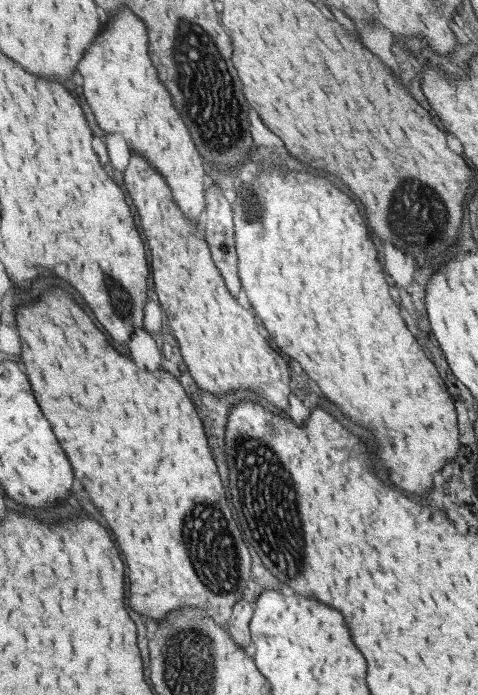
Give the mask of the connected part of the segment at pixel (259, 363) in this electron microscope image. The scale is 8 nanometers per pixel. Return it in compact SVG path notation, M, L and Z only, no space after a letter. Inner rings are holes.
M132 154L130 164L124 174L124 184L128 190L128 196L132 198L132 204L138 212L138 222L144 230L148 242L149 263L152 266L152 274L156 294L163 313L165 322L172 327L172 336L178 341L181 357L186 363L192 381L200 390L210 394L228 394L235 390L250 390L254 396L262 400L270 400L272 406L280 410L288 410L289 396L292 394L290 386L290 372L282 352L277 350L264 333L261 321L252 310L246 311L226 288L224 279L220 275L217 266L212 262L208 244L204 240L203 219L192 222L177 207L171 190L168 188L162 175L138 154Z

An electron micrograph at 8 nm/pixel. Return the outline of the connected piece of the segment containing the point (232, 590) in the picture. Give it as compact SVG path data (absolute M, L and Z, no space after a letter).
M54 286L54 290L50 290L50 292L46 292L36 304L20 308L16 312L16 320L18 320L16 326L18 326L18 332L20 332L20 342L22 342L22 354L18 356L18 359L19 361L24 360L25 373L28 376L39 407L46 414L46 420L50 422L58 442L62 444L62 448L64 448L64 452L66 452L66 456L68 456L68 460L74 468L76 478L86 486L86 490L88 488L92 490L92 494L88 494L88 498L100 510L104 520L110 524L110 530L114 532L116 542L118 542L118 546L124 554L126 568L128 568L128 582L130 582L130 588L128 588L130 608L134 612L140 612L140 614L152 618L152 620L162 620L170 610L184 608L184 606L198 606L198 608L206 610L210 614L210 618L214 618L220 626L224 626L230 618L230 612L232 612L234 604L244 596L246 582L250 578L250 552L248 552L248 546L242 538L240 526L234 520L232 508L226 500L226 492L224 492L224 486L220 482L216 462L212 460L208 440L206 440L206 434L204 434L204 428L202 428L202 420L198 418L194 403L190 402L190 398L186 396L180 382L164 370L158 370L158 372L152 372L152 374L146 372L146 370L138 370L138 366L128 356L120 354L108 342L108 338L94 324L94 320L84 312L84 308L78 306L78 302L72 298L72 294L58 288L58 286Z

